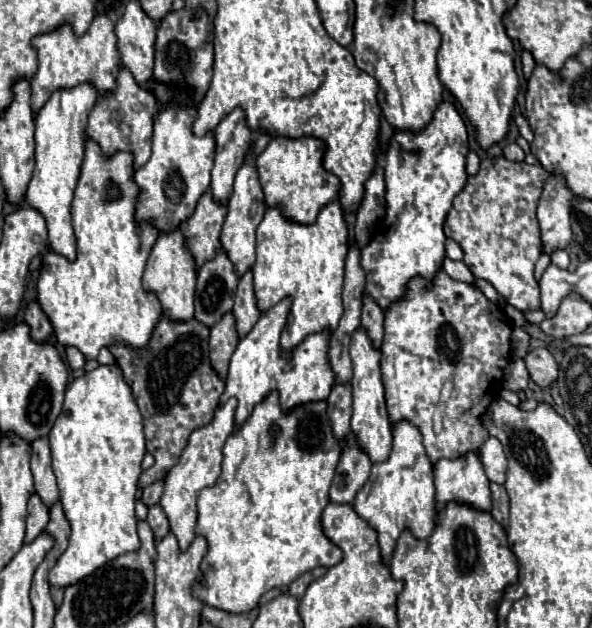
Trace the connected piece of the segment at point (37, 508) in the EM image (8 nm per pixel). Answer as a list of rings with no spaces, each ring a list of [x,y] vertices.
[[[34,494],[30,498],[30,502],[28,502],[28,518],[26,518],[26,538],[24,538],[24,544],[30,544],[36,536],[40,536],[44,532],[46,524],[48,524],[48,508]]]

